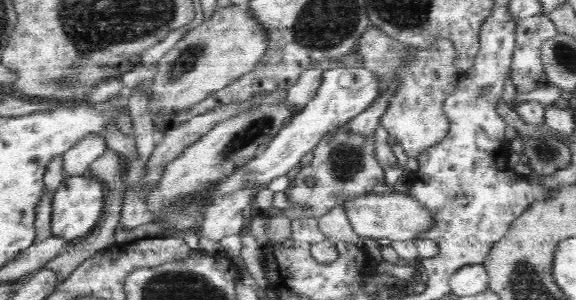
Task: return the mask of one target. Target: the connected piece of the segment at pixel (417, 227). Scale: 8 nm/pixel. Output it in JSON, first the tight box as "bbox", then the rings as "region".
{"bbox":[342,192,433,241],"region":[[[372,192],[358,198],[349,199],[342,205],[346,212],[348,221],[353,230],[362,237],[370,237],[374,240],[380,238],[391,239],[391,241],[408,241],[414,239],[418,234],[429,230],[433,224],[431,213],[423,203],[412,199],[406,192],[392,192],[391,194],[378,195]]]}

